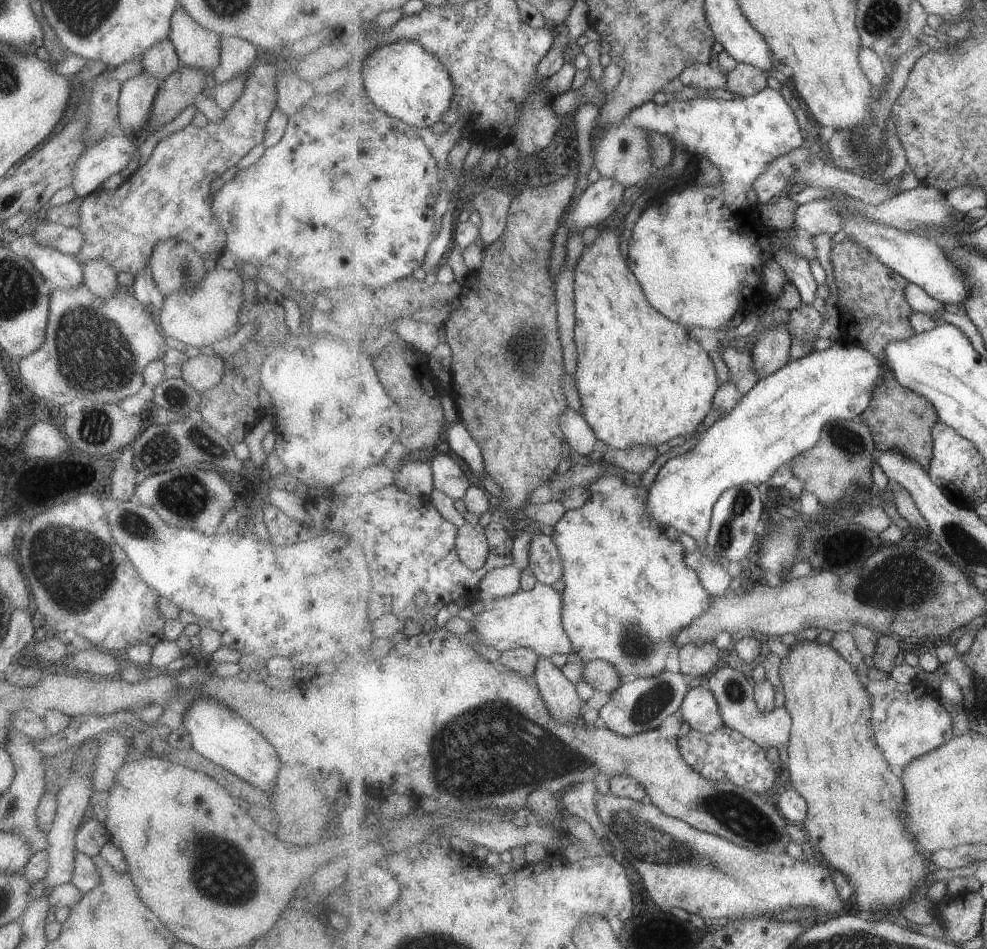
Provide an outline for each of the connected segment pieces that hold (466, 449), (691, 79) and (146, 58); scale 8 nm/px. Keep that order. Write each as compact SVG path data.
M463 420L447 428L444 440L468 464L479 480L483 480L484 475L489 474L482 447L474 440Z
M696 63L684 70L679 76L679 81L692 86L692 88L705 88L715 91L727 88L729 76L725 70L722 70L715 63Z
M164 38L162 42L156 42L150 50L141 58L143 72L154 76L158 80L158 86L166 82L170 74L174 74L182 66L175 46L169 38Z

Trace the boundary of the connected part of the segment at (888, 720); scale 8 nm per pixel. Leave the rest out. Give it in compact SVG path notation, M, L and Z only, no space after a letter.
M890 676L886 680L872 681L867 685L874 704L872 728L878 744L882 746L888 762L903 772L914 760L928 754L947 742L954 735L954 720L936 691L923 688L917 682L900 684Z

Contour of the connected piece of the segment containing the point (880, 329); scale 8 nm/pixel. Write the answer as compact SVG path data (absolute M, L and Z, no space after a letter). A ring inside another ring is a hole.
M852 238L837 239L832 245L831 256L839 288L843 337L856 346L861 345L864 350L870 350L880 360L884 360L886 366L888 346L892 342L910 340L917 334L910 324L910 317L916 313L908 300L910 280L884 264L870 248ZM864 314L867 315L865 325L860 322L860 318L865 317Z

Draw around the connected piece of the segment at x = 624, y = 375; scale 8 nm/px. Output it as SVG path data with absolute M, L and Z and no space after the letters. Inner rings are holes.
M611 226L610 228L606 227L605 230L602 230L592 244L585 246L583 254L579 259L576 277L576 308L576 340L580 352L578 354L578 372L576 372L576 382L578 382L577 390L583 401L583 415L588 419L588 422L592 425L598 437L604 440L604 442L608 442L608 445L614 448L626 450L630 446L635 445L658 447L661 444L670 442L672 438L678 438L678 436L690 438L697 434L702 429L702 424L706 420L706 416L714 409L716 394L718 394L718 390L723 385L718 380L714 360L712 360L712 356L710 356L705 346L702 346L698 340L690 340L688 342L688 328L686 326L682 326L678 322L672 322L670 318L666 318L662 312L658 312L650 304L650 300L644 294L644 288L642 288L640 280L636 278L636 274L632 272L630 264L622 256L622 250L620 250L620 232L618 233Z

